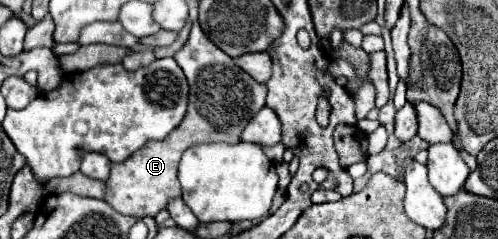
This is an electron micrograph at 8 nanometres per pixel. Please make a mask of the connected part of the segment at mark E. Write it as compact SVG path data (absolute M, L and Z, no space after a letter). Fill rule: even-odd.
M197 20L191 26L189 40L175 54L175 60L183 68L189 82L187 114L179 128L175 128L167 138L157 142L153 140L151 144L139 148L139 152L135 152L135 156L127 158L125 162L111 164L111 176L105 182L105 200L119 214L143 218L155 216L157 212L167 208L167 202L171 198L181 196L177 180L177 164L181 154L195 144L239 142L239 136L243 128L249 124L251 114L259 112L265 106L265 84L255 82L247 72L235 66L233 58L229 58L223 50L215 48L215 44L211 44L211 40L205 36Z

